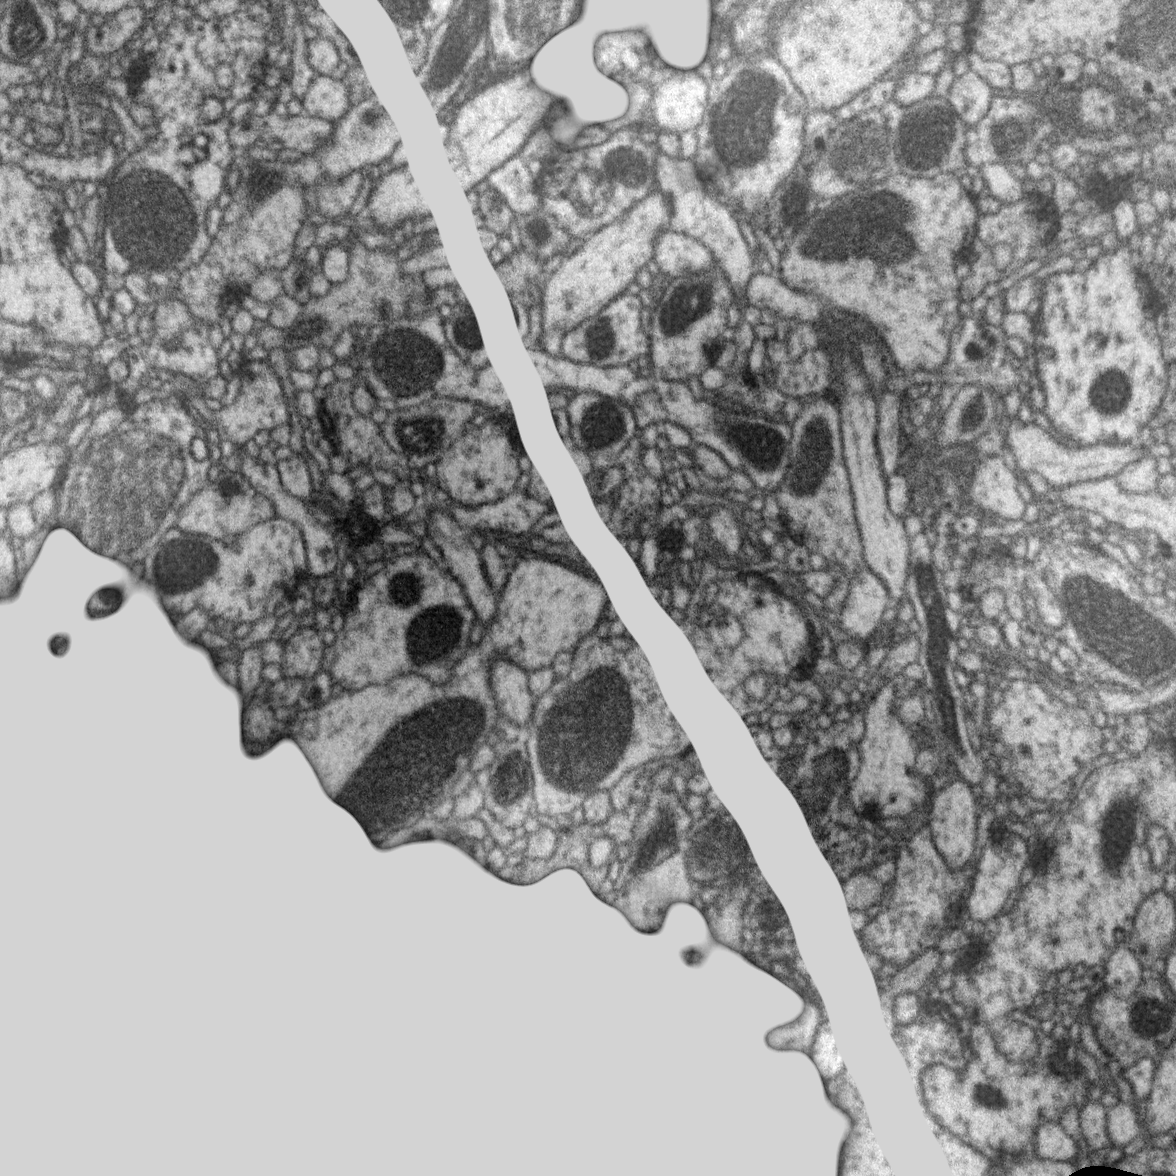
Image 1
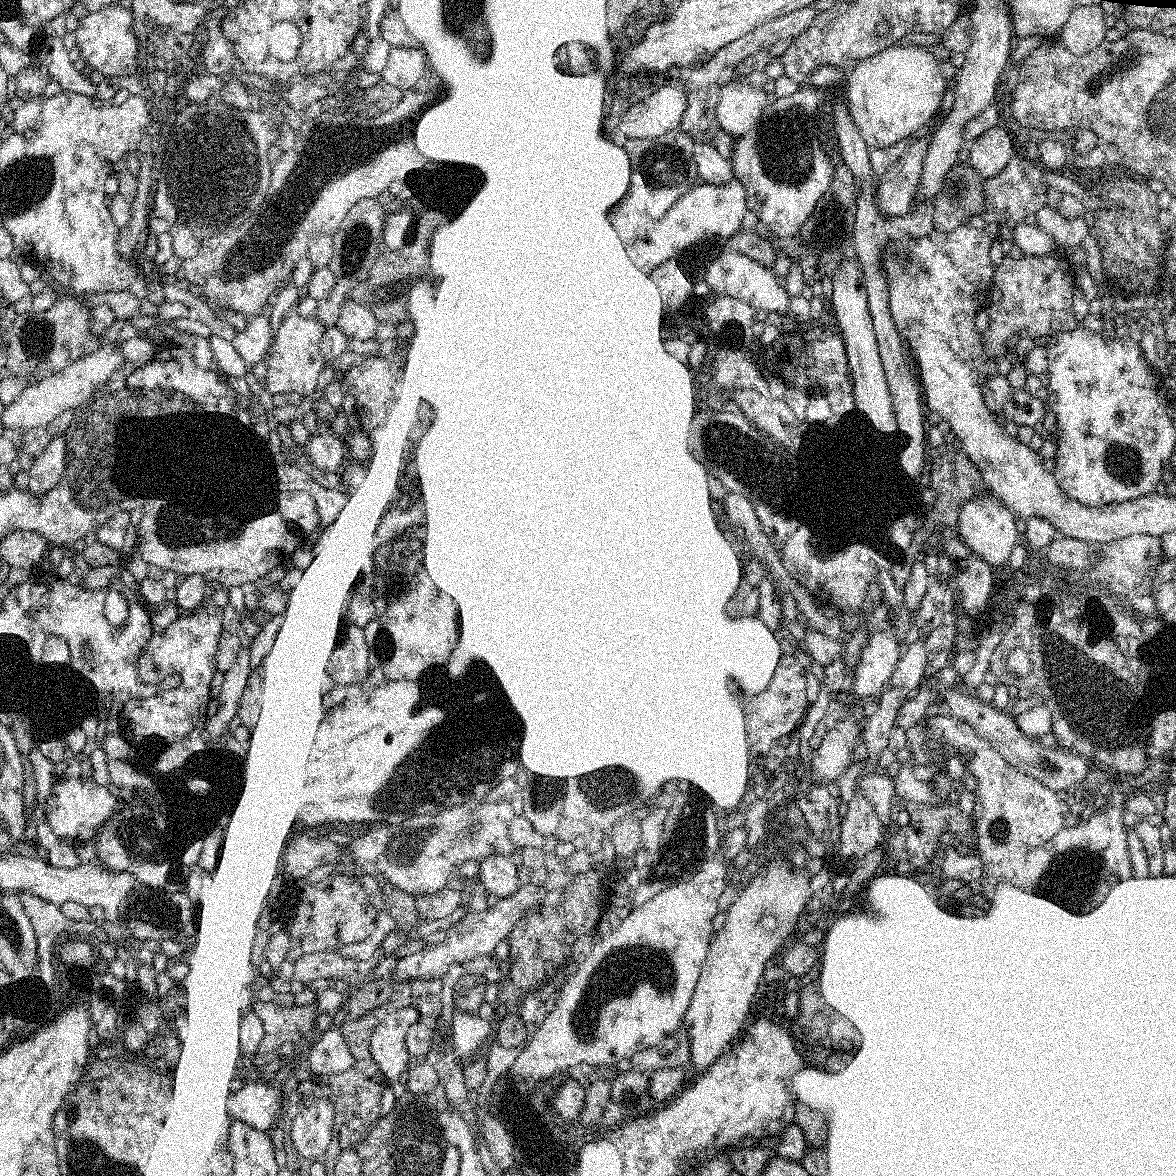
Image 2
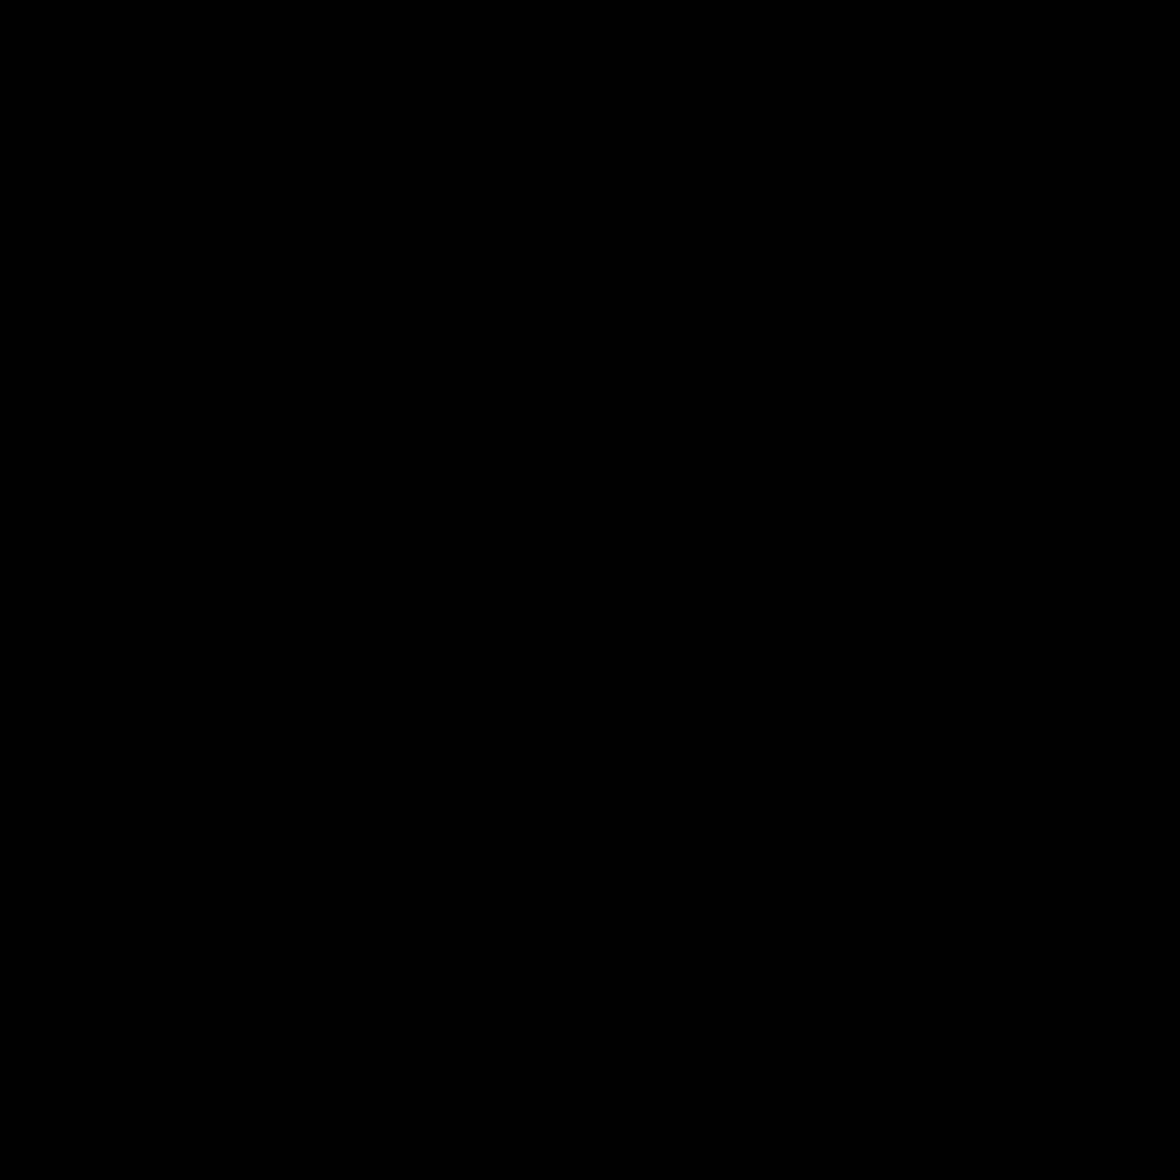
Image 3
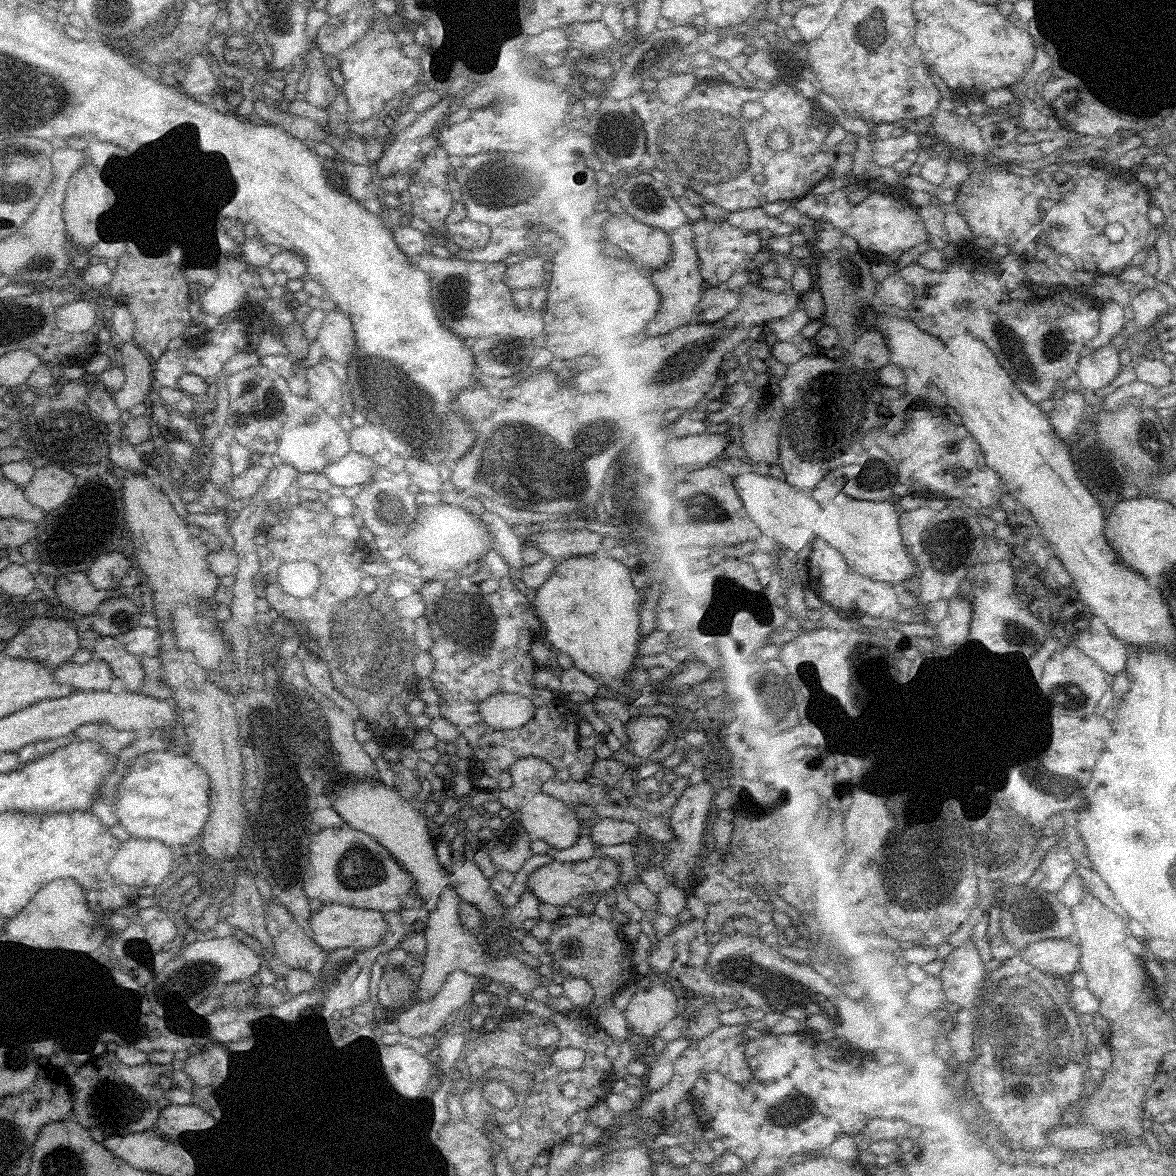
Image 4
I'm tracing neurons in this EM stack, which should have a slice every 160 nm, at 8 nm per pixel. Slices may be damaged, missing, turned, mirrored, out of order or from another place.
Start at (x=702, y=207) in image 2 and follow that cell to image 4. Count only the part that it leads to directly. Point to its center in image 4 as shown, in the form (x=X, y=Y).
(x=868, y=534)

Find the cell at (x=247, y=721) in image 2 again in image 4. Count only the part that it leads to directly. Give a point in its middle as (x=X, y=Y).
(x=531, y=273)

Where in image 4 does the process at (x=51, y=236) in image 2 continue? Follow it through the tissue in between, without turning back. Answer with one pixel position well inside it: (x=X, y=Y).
(x=975, y=49)

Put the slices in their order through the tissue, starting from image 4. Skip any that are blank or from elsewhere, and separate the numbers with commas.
4, 1, 2

